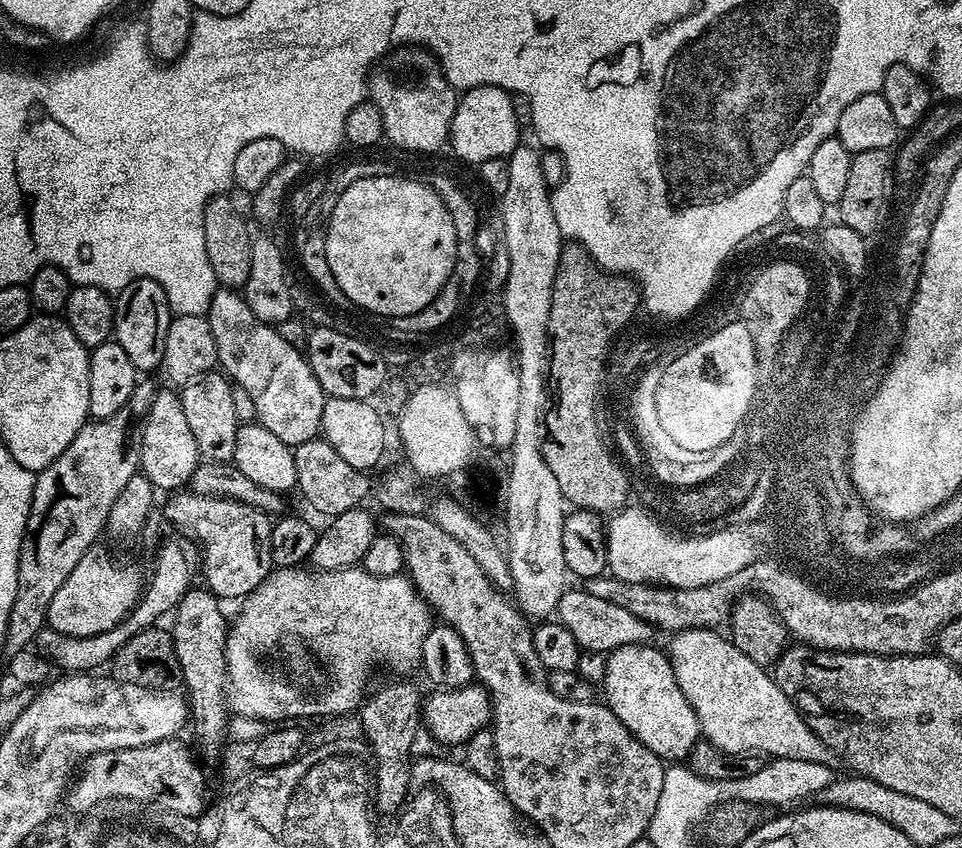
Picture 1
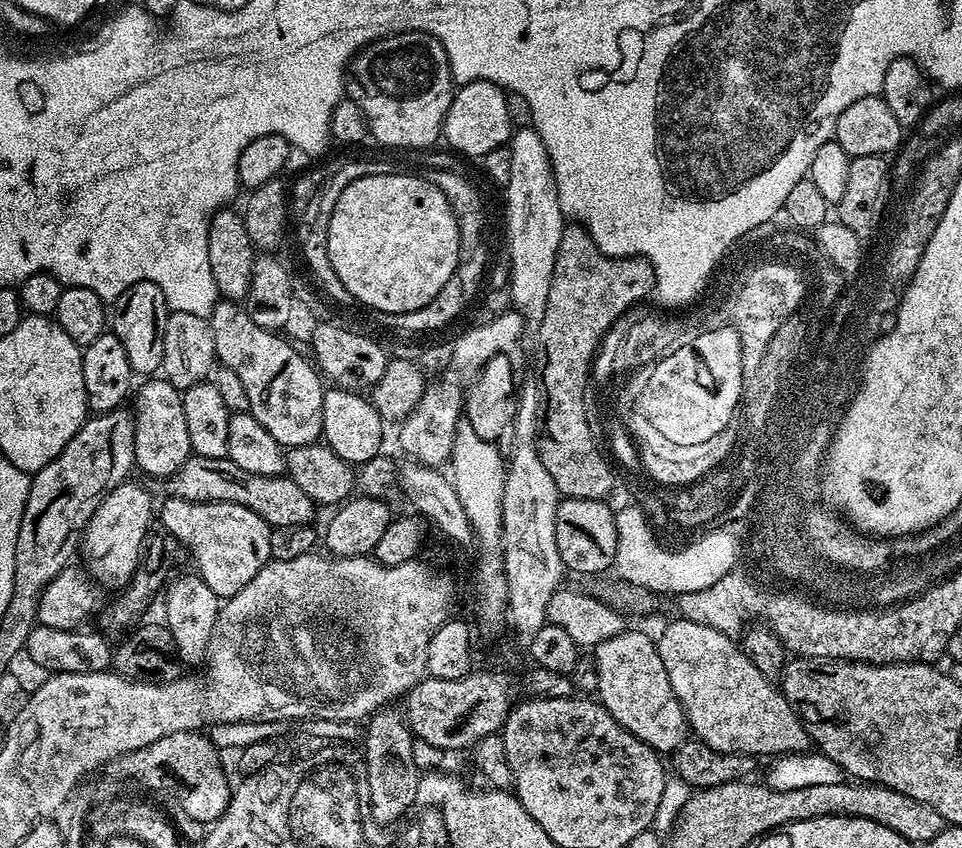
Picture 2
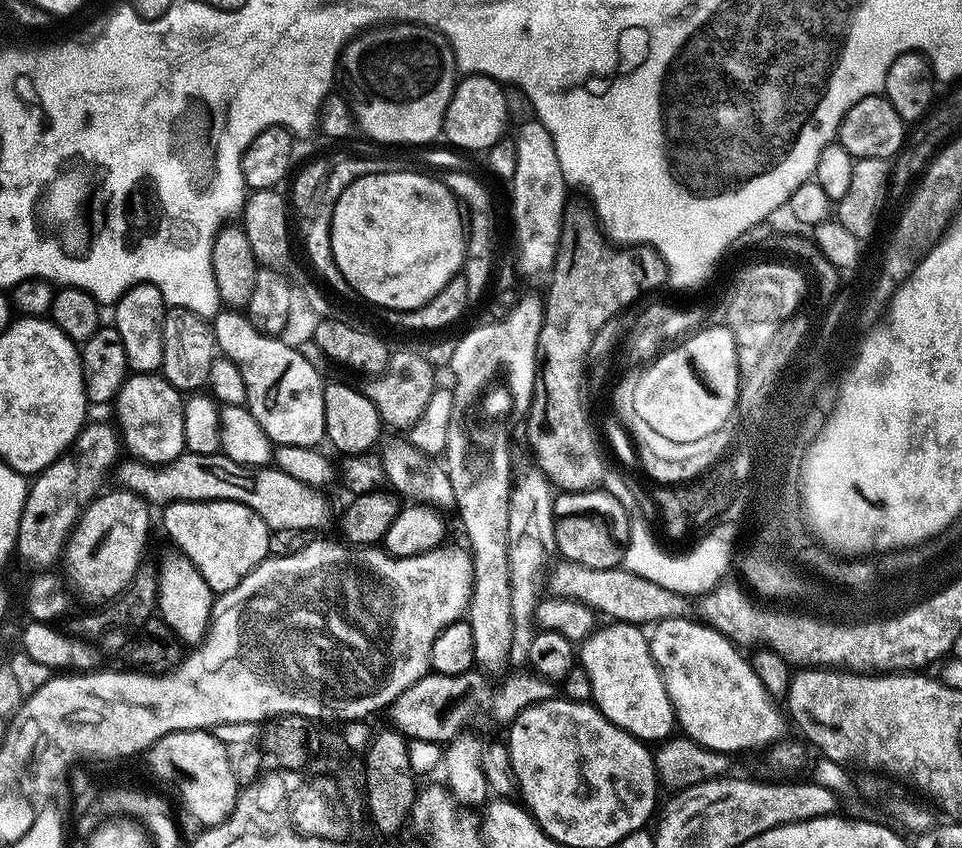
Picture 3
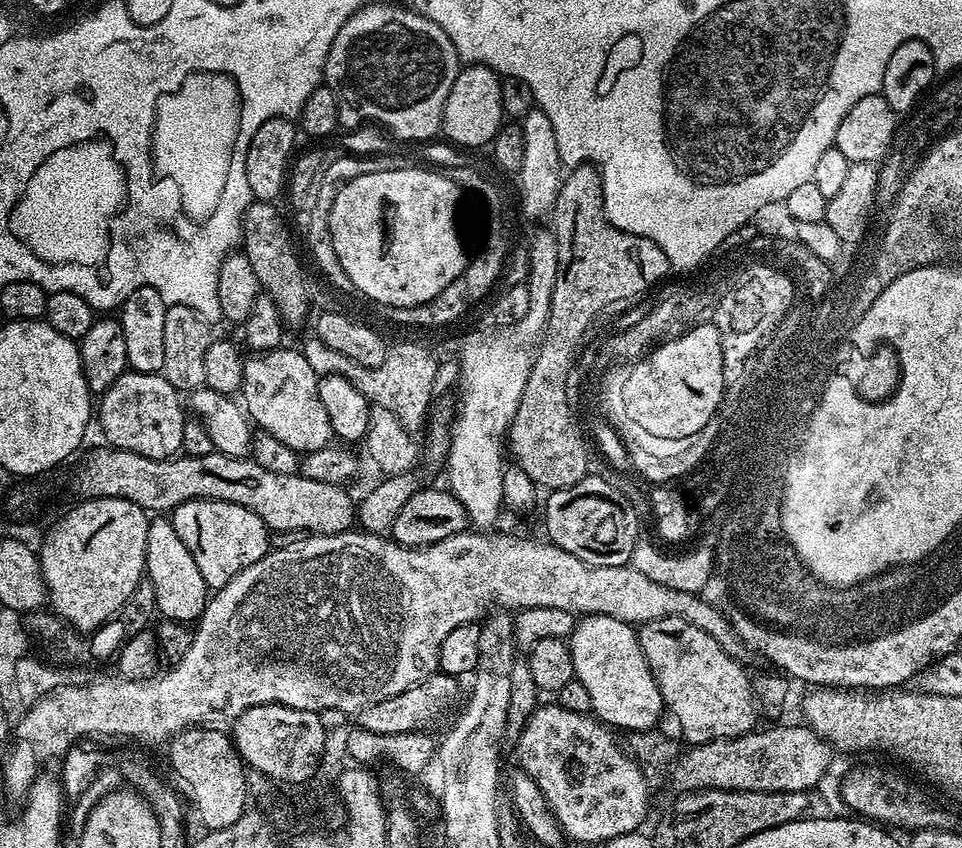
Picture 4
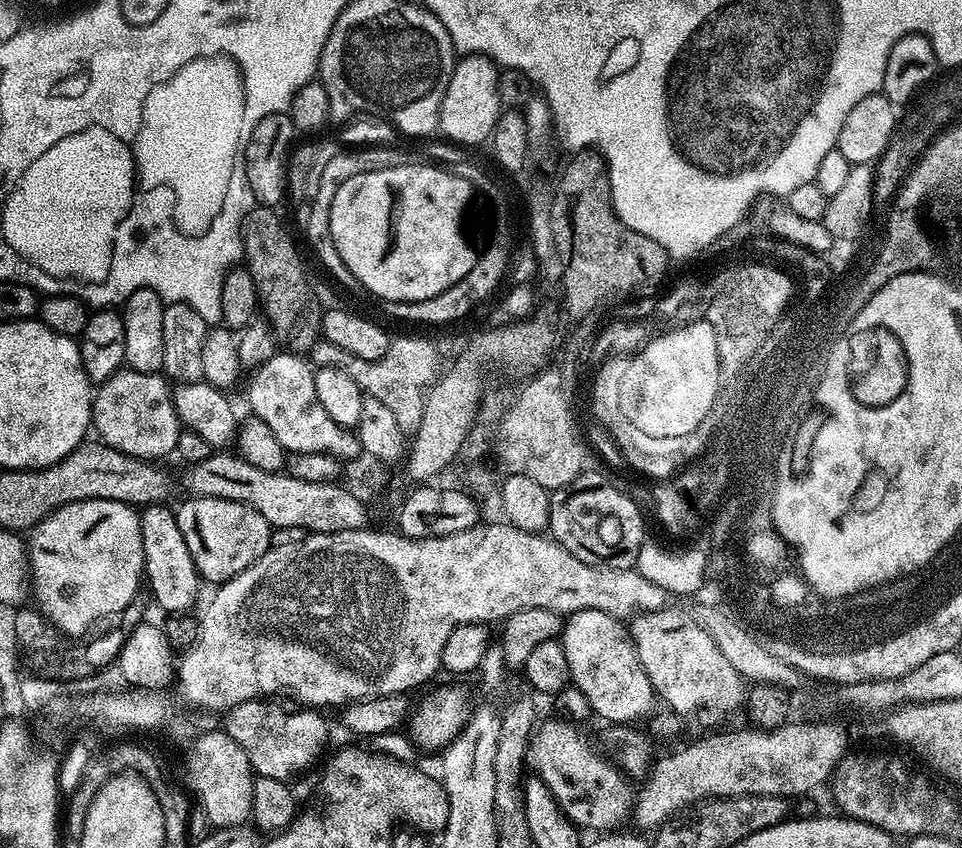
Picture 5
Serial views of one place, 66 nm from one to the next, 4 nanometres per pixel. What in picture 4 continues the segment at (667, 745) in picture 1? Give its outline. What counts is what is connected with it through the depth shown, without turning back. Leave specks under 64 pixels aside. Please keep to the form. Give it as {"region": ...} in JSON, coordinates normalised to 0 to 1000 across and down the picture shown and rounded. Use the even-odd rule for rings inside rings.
{"region":[[[608,725],[598,732],[590,765],[597,781],[598,801],[609,809],[615,840],[629,855],[653,863],[673,863],[685,855],[682,853],[686,849],[686,838],[689,841],[692,831],[658,737],[633,726]]]}

